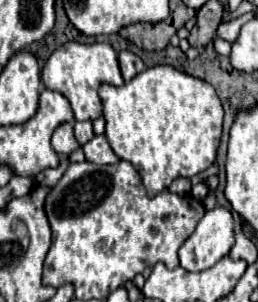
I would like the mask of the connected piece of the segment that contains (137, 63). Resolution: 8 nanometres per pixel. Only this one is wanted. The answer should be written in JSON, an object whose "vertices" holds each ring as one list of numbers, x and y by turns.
{"vertices":[[122,51,118,55,118,63,120,63,120,71,122,71,122,77,124,77,126,83,130,79,134,79,134,75,138,75,138,73,142,73,146,69,142,59,138,55,134,55,132,51]]}

